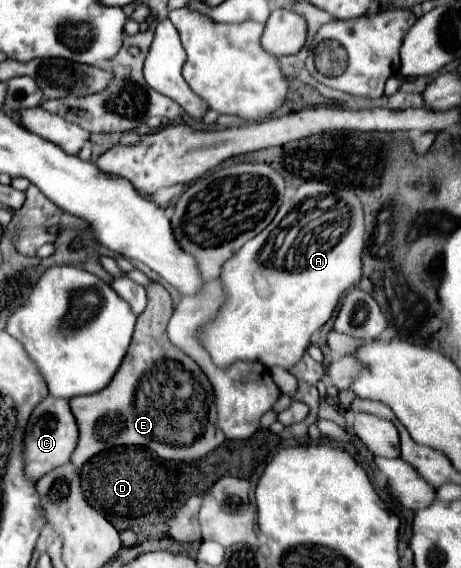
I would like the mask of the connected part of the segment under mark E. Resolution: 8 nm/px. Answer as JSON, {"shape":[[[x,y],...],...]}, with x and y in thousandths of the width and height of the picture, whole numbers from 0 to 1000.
{"shape":[[[330,496],[321,507],[321,539],[299,556],[286,606],[243,673],[191,697],[152,704],[156,725],[174,750],[174,778],[152,813],[174,824],[204,799],[243,785],[317,785],[351,810],[416,813],[469,792],[486,775],[486,761],[469,743],[469,708],[456,669],[443,651],[360,592],[360,570],[377,549],[377,535],[360,507]]]}

